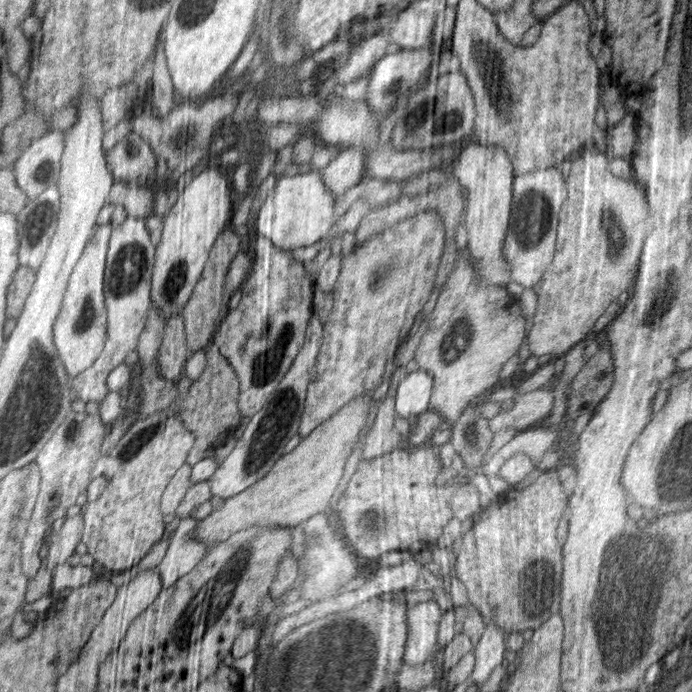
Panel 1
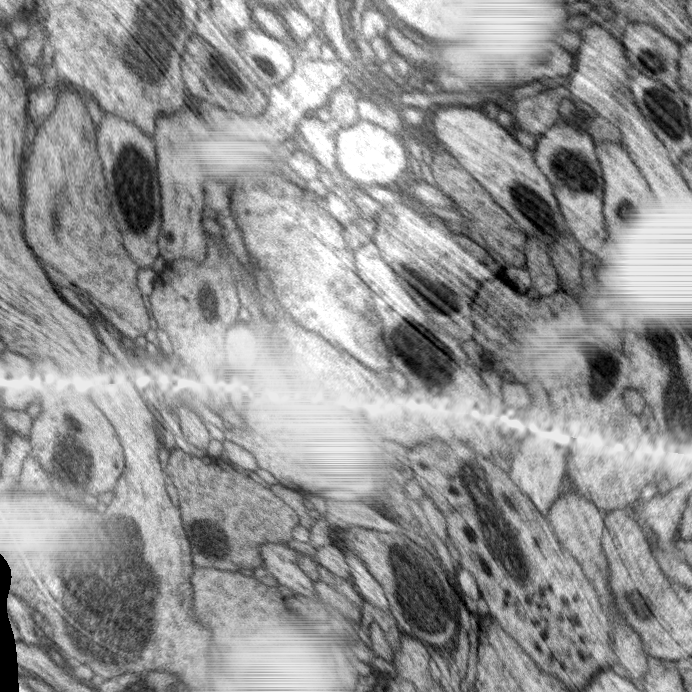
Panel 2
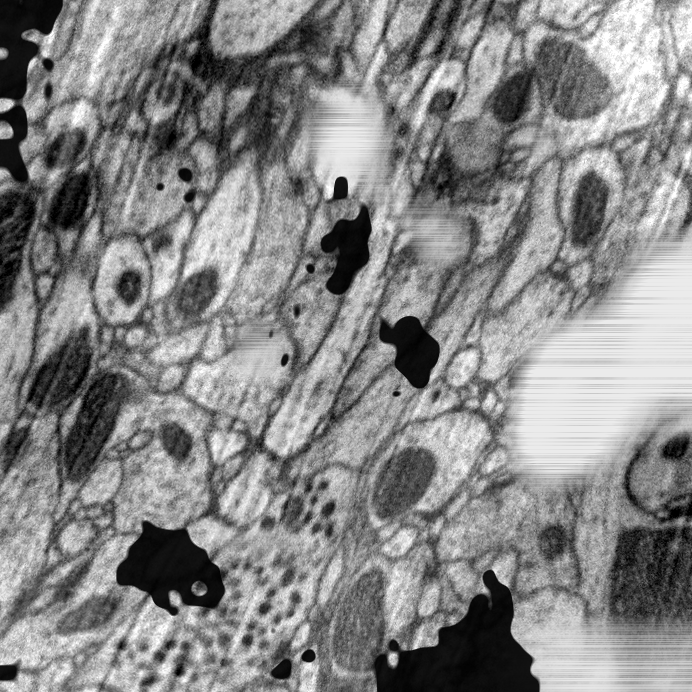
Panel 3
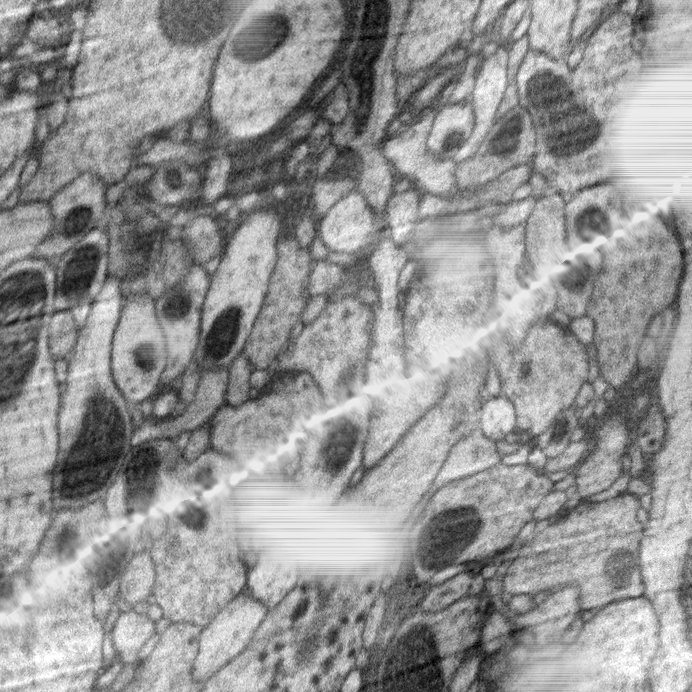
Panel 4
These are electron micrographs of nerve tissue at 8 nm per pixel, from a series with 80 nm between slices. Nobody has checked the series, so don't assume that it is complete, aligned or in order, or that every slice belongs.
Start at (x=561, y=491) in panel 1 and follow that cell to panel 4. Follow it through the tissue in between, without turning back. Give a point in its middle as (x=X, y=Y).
(x=590, y=549)

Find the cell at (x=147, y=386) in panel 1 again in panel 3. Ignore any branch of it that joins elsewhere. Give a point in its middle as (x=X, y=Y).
(x=241, y=383)

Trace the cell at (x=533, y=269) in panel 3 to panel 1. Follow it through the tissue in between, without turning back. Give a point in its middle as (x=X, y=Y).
(x=487, y=176)

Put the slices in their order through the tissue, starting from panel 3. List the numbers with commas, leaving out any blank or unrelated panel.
3, 4, 2, 1

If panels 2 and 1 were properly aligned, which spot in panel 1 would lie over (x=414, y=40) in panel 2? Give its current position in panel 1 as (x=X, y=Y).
(x=218, y=94)

